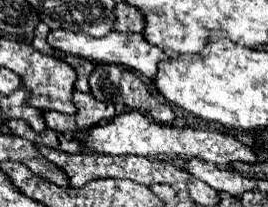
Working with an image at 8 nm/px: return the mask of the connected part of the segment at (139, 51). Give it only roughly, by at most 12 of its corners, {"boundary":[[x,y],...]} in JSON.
{"boundary":[[51,29],[47,43],[149,79],[167,59],[143,35],[91,37]]}

